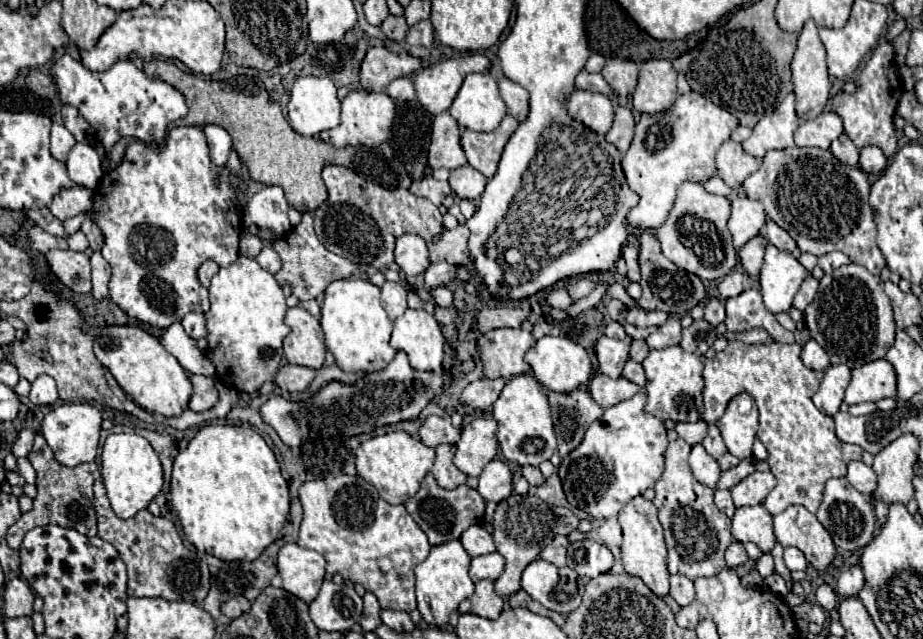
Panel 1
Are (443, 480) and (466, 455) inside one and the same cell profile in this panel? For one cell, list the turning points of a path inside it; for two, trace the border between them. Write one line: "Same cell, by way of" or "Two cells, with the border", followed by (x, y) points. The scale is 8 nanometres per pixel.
Two cells, with the border (456, 445), (457, 450), (453, 463), (459, 471), (463, 471), (468, 476)

